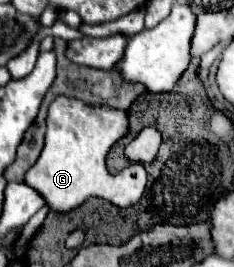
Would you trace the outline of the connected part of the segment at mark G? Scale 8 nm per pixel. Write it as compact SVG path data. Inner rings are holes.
M56 97L48 109L46 125L46 145L40 159L24 175L24 183L42 195L50 211L64 215L80 207L88 197L102 197L118 207L132 207L140 201L146 183L120 183L104 165L104 153L126 133L128 119L124 111L88 107L78 99Z

